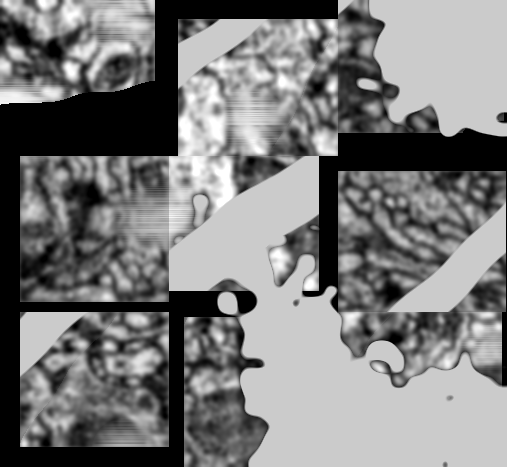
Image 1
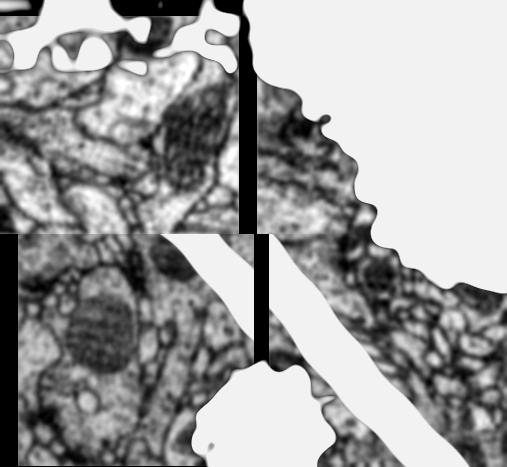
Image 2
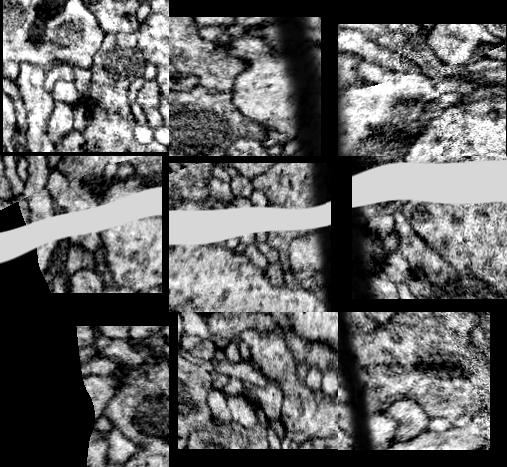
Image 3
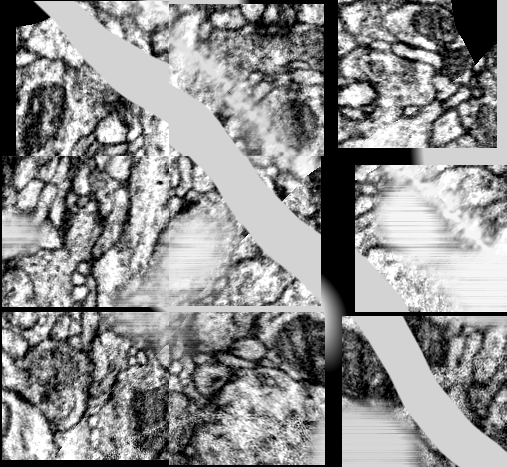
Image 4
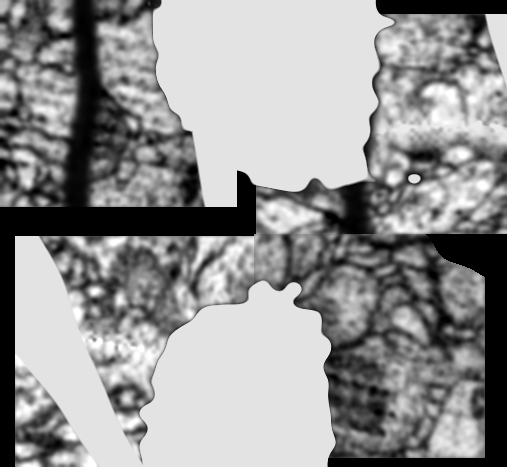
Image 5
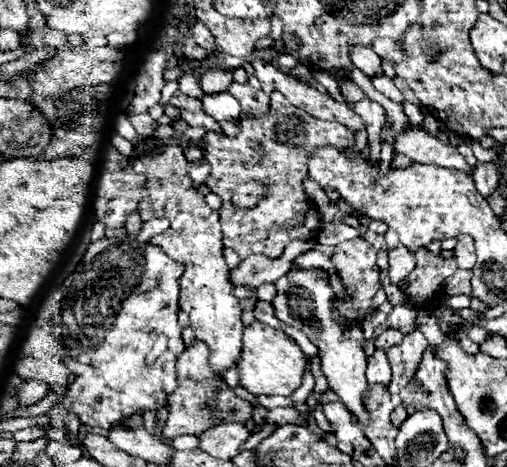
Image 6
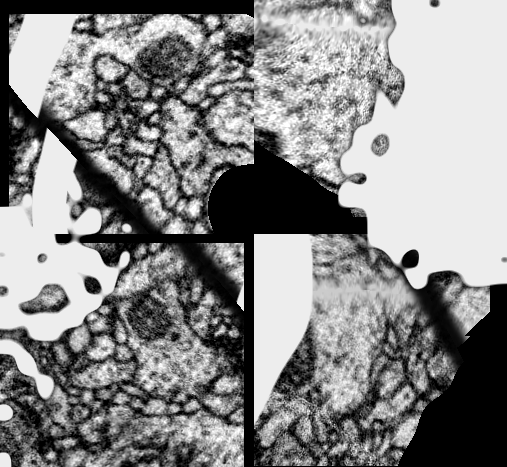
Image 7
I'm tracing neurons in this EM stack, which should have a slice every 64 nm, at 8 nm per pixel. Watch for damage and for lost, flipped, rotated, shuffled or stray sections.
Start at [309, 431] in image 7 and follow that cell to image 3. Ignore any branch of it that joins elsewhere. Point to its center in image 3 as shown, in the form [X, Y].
[467, 48]

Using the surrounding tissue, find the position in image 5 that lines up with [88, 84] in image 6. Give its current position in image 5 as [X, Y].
[387, 387]

